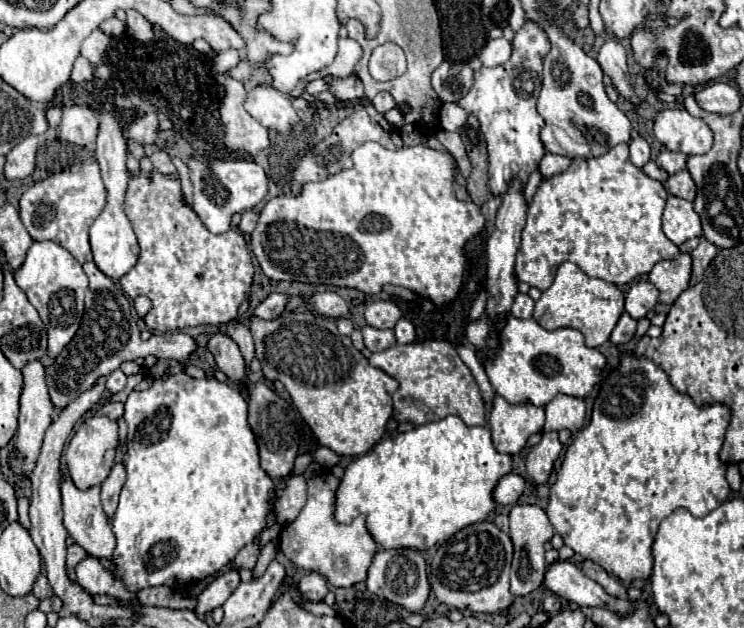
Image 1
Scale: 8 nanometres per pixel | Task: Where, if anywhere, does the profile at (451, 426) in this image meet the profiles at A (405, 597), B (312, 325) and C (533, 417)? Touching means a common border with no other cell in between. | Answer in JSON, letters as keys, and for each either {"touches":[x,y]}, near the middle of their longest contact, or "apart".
{"A":{"touches":[403,548]},"B":{"touches":[373,447]},"C":{"touches":[493,443]}}

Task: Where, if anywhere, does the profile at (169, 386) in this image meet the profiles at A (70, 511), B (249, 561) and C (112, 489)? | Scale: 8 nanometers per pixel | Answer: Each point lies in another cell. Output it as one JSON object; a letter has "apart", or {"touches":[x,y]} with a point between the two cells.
{"A":{"touches":[114,539]},"B":{"touches":[241,548]},"C":{"touches":[120,490]}}

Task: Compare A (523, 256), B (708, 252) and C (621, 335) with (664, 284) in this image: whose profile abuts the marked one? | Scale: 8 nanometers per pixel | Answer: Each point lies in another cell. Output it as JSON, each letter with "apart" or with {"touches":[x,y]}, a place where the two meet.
{"A":{"touches":[662,260]},"B":{"touches":[691,268]},"C":"apart"}

